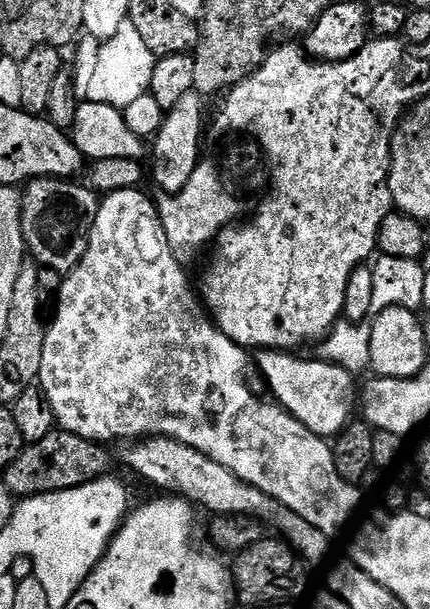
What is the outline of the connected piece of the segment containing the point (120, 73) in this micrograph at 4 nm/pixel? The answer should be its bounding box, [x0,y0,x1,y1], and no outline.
[84,21,155,111]

